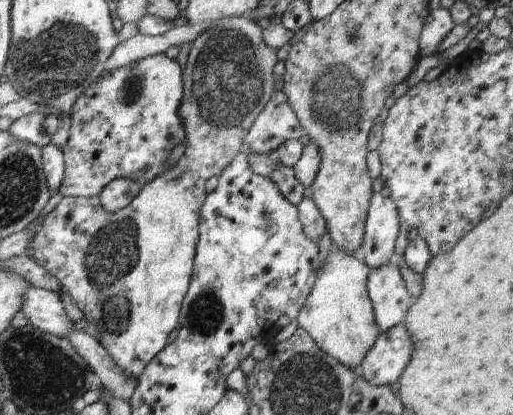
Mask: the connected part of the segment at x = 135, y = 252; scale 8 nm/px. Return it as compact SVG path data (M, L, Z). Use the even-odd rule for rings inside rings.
M226 17L212 23L210 28L204 29L193 41L192 47L188 54L186 66L183 69L183 95L178 109L180 118L183 120L183 127L185 130L185 137L183 140L186 146L184 154L177 162L173 164L171 169L164 171L158 175L156 179L151 180L145 184L134 197L122 210L116 212L108 212L99 201L99 196L93 197L63 197L60 203L49 212L44 218L41 225L38 227L38 232L34 236L34 241L28 246L26 253L30 258L34 254L34 259L39 262L43 267L59 282L61 288L58 293L65 292L74 301L74 304L82 311L86 320L94 322L98 326L101 337L100 342L104 345L107 353L114 359L114 362L122 369L127 375L134 377L136 380L142 371L145 369L146 364L150 362L169 342L168 334L179 328L179 316L183 298L187 293L190 279L193 273L193 262L195 257L195 250L197 240L199 237L199 216L201 206L206 198L206 191L204 185L212 176L220 176L222 171L230 166L234 157L240 152L240 147L243 145L246 134L250 130L252 124L257 119L257 116L262 112L266 103L270 100L271 95L276 89L274 80L274 66L278 62L276 57L277 50L270 48L263 39L262 28L259 24L249 19L248 17Z

